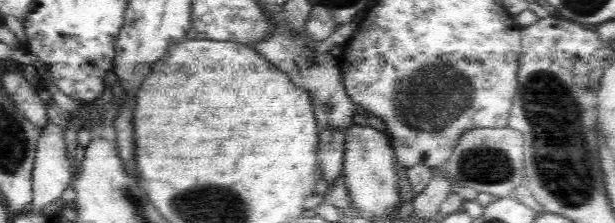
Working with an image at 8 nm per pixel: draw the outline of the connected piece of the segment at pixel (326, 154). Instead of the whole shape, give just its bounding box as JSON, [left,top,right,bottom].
[318,127,345,185]

